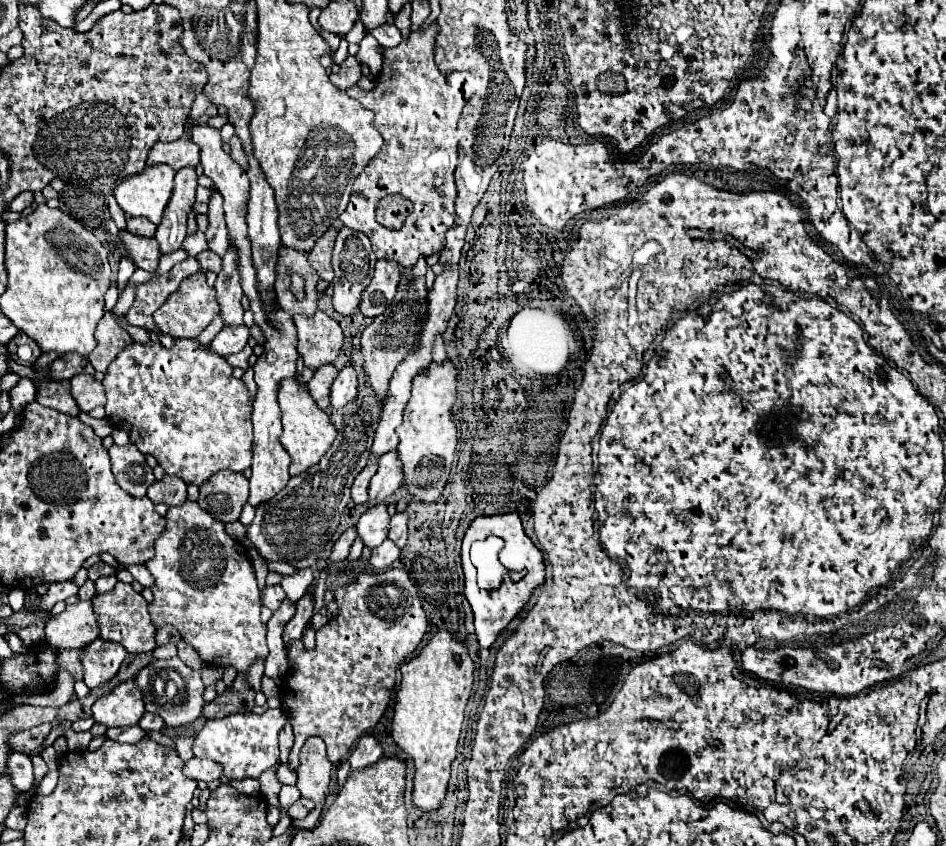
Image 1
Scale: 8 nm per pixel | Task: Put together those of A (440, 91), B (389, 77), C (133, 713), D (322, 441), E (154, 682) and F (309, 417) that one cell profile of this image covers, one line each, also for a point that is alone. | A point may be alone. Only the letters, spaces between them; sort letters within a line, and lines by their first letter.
A B
C
D F
E

